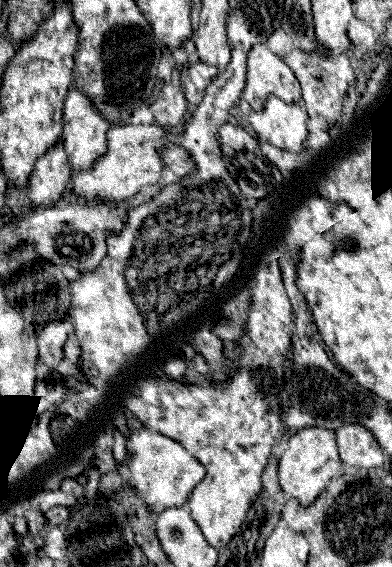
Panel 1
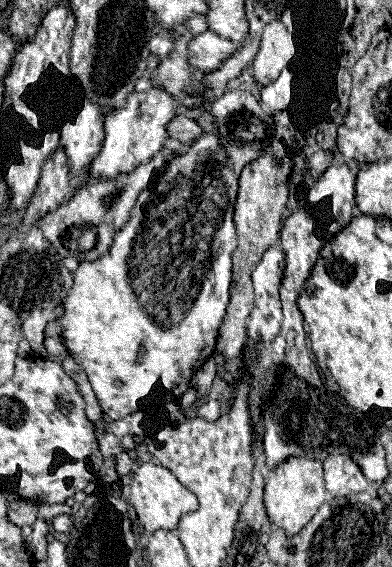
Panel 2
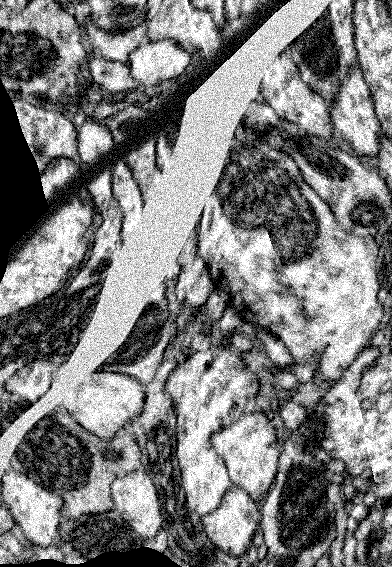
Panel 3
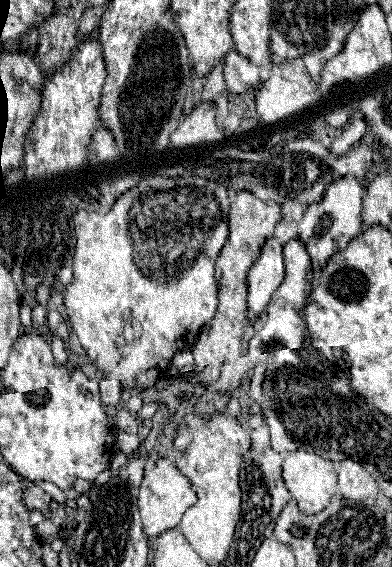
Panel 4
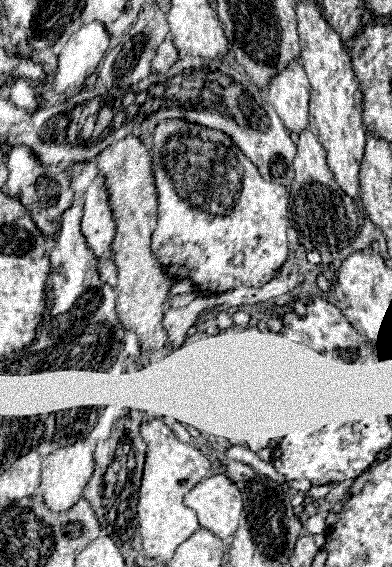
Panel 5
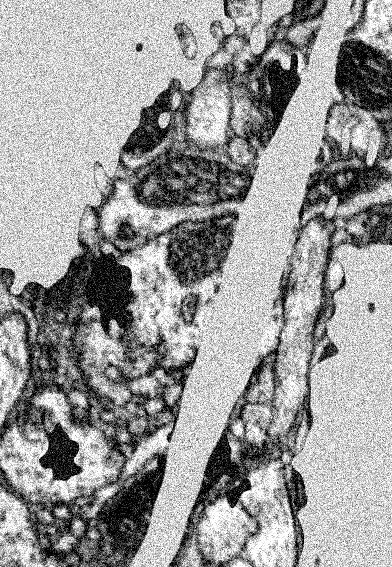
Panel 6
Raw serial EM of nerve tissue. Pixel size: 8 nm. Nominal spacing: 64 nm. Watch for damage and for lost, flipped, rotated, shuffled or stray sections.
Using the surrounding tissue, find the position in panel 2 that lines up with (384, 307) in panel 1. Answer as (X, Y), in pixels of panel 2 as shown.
(373, 331)

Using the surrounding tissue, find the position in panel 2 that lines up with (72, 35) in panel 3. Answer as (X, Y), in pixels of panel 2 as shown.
(361, 80)

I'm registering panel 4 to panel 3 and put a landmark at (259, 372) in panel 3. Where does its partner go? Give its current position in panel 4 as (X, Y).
(165, 417)

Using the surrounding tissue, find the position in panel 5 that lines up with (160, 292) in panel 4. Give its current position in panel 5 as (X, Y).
(214, 230)

